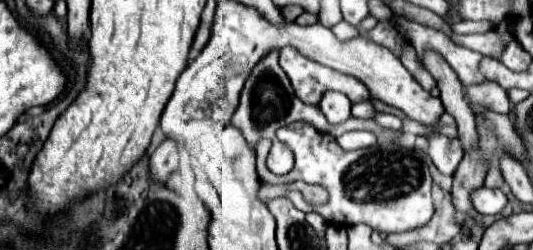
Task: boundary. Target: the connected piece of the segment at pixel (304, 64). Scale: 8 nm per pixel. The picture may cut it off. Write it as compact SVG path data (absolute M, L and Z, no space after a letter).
M291 47L279 51L279 65L291 79L295 95L303 103L319 103L321 93L327 89L345 93L351 103L367 101L367 87L363 83L357 83L357 79L351 79L351 75L327 69L315 61L311 63Z

